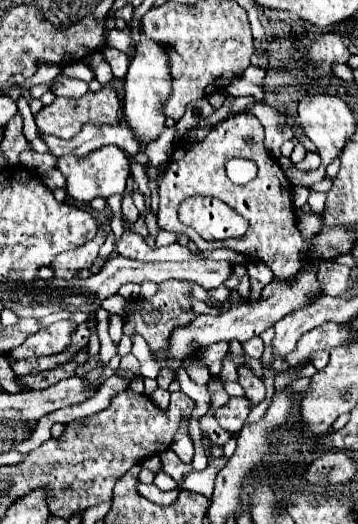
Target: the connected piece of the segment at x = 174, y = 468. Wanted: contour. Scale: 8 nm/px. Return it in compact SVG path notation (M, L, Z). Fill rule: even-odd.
M168 448L168 452L162 452L160 458L162 458L162 464L164 464L164 470L166 470L176 482L180 482L182 476L186 474L188 466L184 466L184 462L180 462L180 458L178 458L170 448Z

